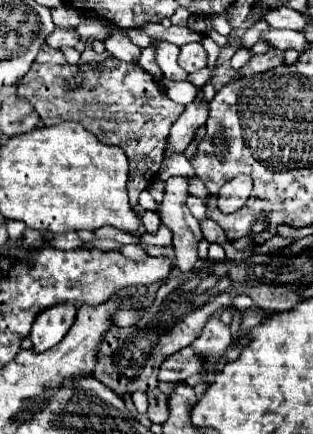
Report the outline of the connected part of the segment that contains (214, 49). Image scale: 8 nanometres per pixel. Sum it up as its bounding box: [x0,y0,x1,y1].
[202,37,220,69]

